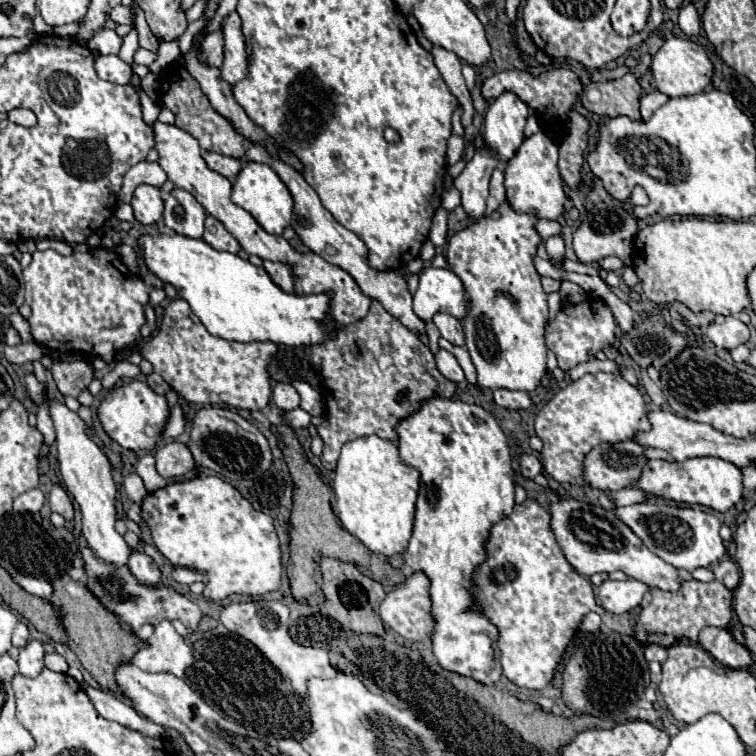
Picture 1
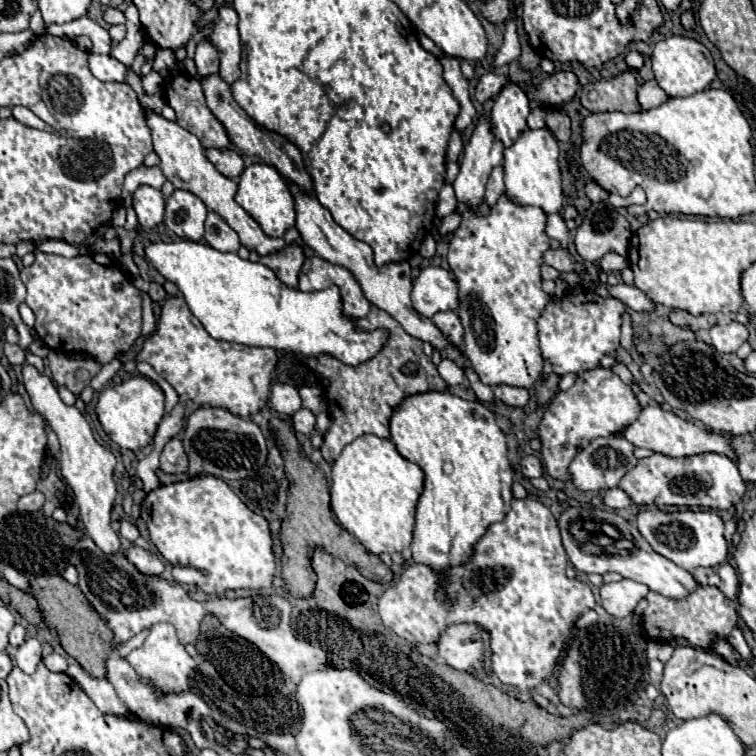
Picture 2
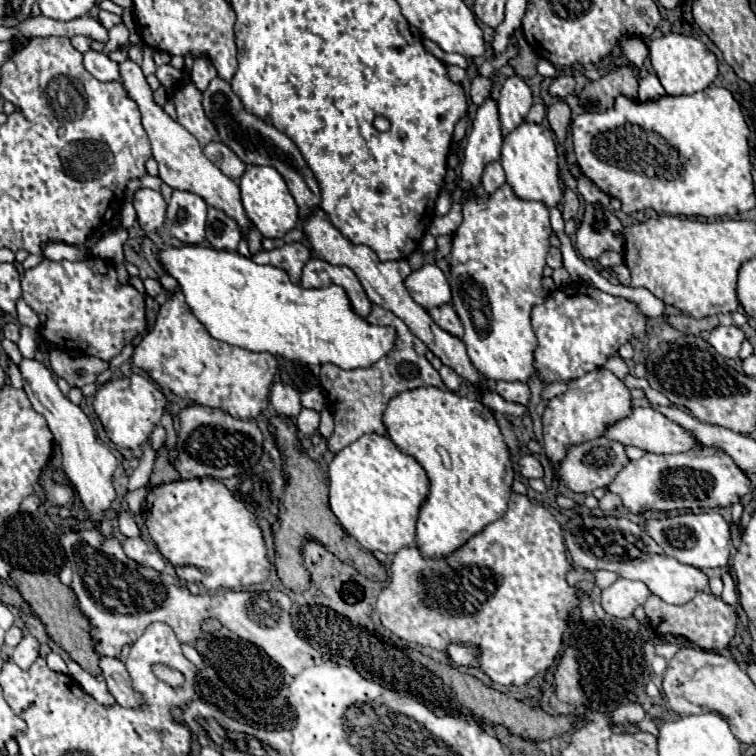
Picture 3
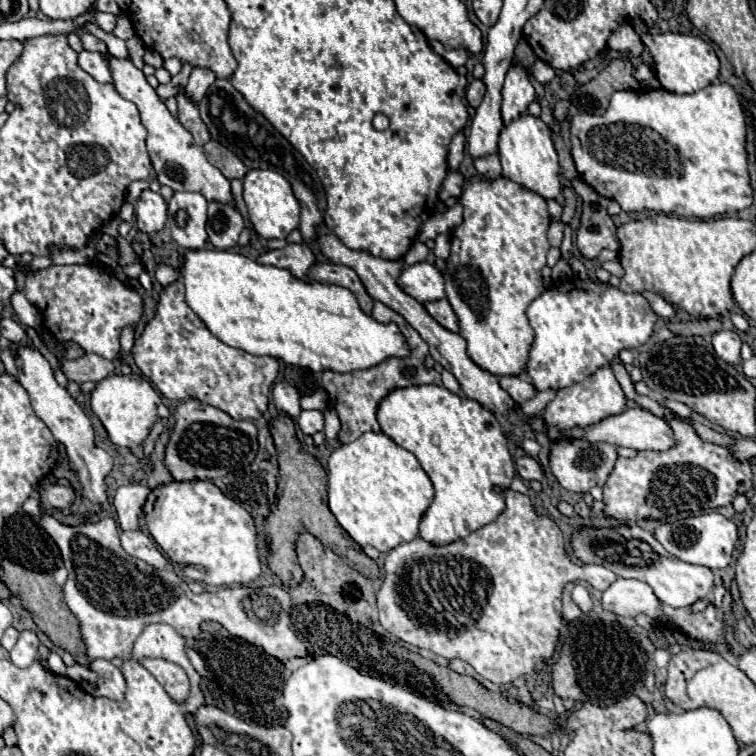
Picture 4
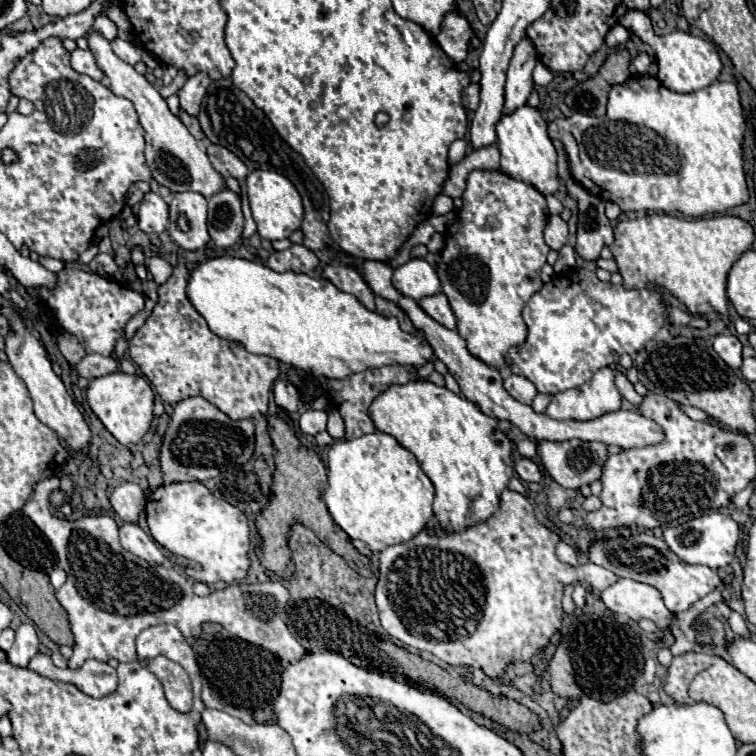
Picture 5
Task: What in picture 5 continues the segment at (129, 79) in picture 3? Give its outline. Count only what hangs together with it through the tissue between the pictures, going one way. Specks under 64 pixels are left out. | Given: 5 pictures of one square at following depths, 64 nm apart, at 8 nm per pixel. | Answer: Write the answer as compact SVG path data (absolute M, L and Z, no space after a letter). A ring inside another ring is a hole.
M98 32L88 34L88 42L90 42L90 50L94 52L100 68L104 70L104 74L108 78L106 80L108 88L116 96L128 98L134 104L136 112L138 112L140 124L146 130L146 162L148 162L148 166L152 170L154 180L158 184L170 188L172 192L186 192L186 190L190 190L190 192L200 192L206 198L226 190L226 182L212 168L212 164L210 164L210 160L206 156L204 146L186 130L186 126L180 122L180 118L174 116L168 110L168 104L158 94L158 90L142 74L138 74L130 64L120 60L112 52L110 42L102 34L98 34Z

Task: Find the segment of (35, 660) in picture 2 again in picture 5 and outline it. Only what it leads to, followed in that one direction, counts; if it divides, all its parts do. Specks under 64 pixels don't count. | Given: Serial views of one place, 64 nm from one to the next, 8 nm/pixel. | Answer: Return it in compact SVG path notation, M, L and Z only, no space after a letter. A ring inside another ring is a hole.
M22 624L18 630L16 630L16 640L14 640L14 646L8 650L8 660L14 664L14 666L20 666L20 668L26 668L28 662L34 658L34 654L38 654L38 636L36 636L36 630L30 626L30 624Z

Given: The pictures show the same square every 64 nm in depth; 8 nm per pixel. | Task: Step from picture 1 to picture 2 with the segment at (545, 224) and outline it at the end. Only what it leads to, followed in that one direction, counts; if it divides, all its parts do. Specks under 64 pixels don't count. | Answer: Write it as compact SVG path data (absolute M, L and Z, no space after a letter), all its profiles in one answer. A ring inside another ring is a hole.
M550 214L548 216L548 220L546 220L546 234L550 238L554 238L554 240L560 240L562 248L568 246L568 228L566 228L566 224L564 224L560 214Z

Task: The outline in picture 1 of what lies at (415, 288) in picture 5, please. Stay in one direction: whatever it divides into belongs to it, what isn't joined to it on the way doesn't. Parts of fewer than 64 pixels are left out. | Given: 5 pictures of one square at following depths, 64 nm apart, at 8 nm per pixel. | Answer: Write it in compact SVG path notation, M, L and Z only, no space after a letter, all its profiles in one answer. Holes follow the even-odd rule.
M424 268L420 272L420 286L413 295L413 310L422 320L430 320L436 312L446 312L462 320L468 314L468 296L462 280L448 268Z

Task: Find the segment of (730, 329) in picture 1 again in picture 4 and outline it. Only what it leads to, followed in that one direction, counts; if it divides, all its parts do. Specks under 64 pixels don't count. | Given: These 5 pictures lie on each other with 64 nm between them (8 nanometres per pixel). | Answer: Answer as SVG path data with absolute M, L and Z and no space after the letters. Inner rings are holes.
M720 330L712 336L712 346L716 350L716 354L726 360L728 364L738 364L740 362L740 346L742 340L738 336L738 332L734 330Z

